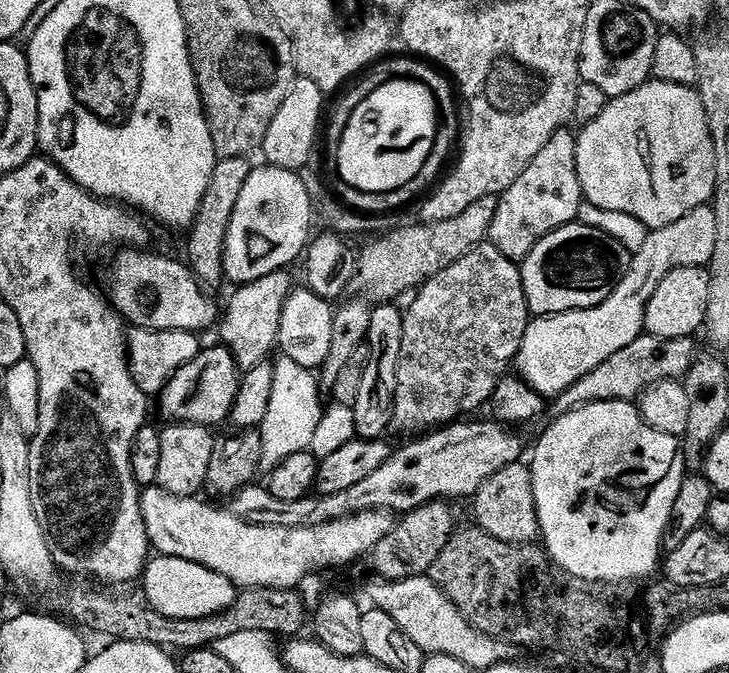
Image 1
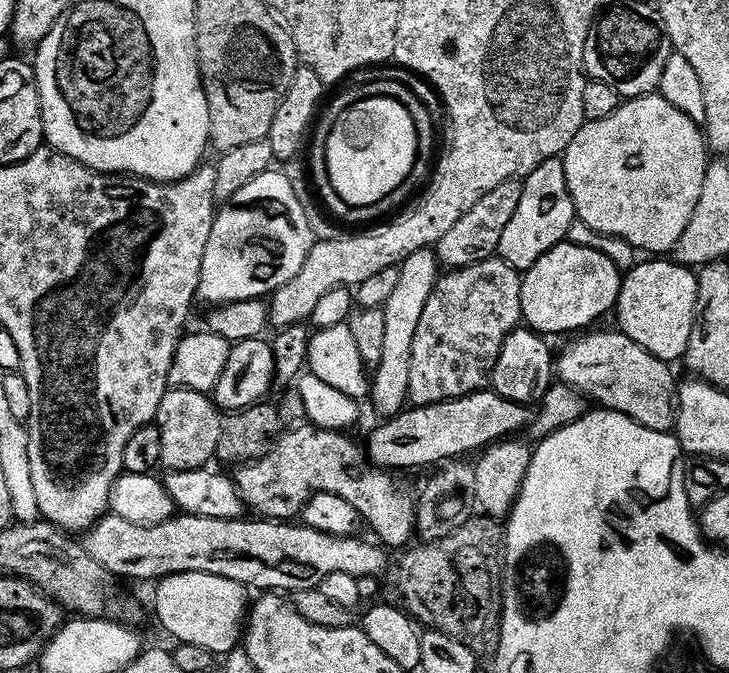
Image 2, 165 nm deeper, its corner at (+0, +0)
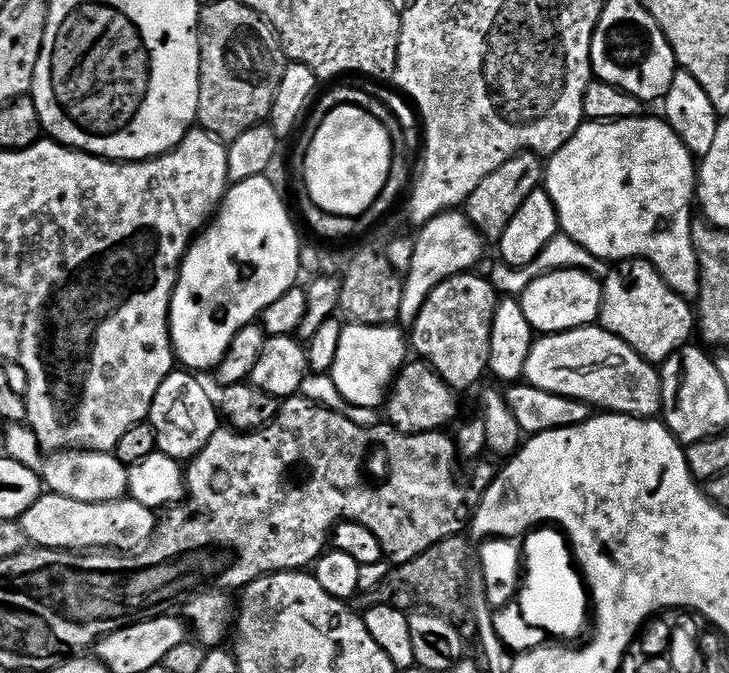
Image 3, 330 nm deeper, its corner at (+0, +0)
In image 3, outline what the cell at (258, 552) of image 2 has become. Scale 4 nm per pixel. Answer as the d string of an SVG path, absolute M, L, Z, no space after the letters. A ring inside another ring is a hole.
M45 491L22 514L19 523L31 545L85 553L89 550L135 550L143 548L154 532L153 509L125 498L114 502L78 502L57 492Z

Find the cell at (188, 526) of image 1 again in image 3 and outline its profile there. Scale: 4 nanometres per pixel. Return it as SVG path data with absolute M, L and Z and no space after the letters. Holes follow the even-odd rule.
M12 426L5 438L7 455L40 473L43 487L78 502L114 502L128 496L128 468L111 452L53 452L45 455L27 426Z

